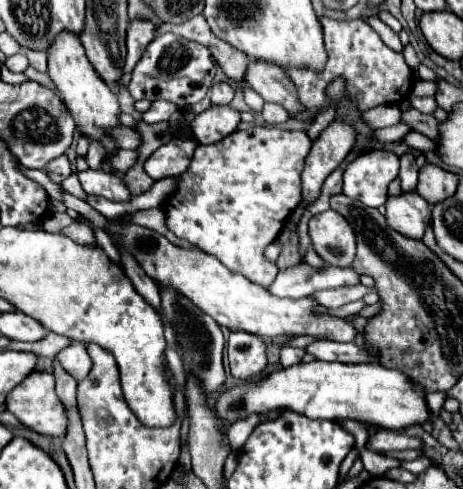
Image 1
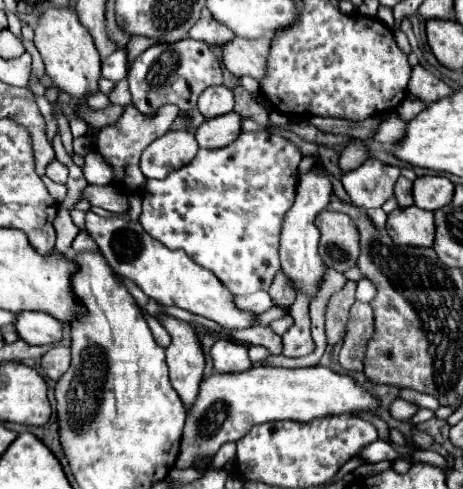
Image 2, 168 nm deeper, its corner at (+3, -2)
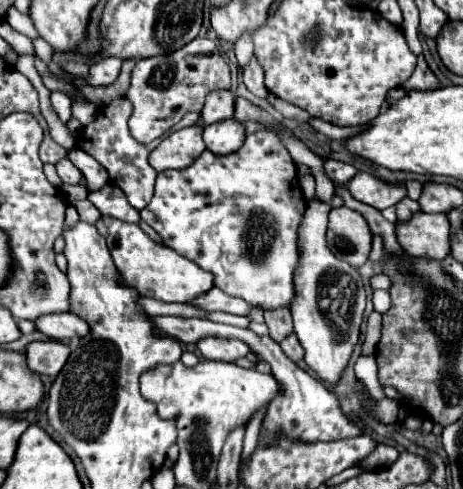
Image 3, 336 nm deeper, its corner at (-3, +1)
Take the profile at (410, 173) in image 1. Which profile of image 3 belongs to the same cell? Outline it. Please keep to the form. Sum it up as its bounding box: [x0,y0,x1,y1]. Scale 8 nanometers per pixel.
[396,197,420,221]

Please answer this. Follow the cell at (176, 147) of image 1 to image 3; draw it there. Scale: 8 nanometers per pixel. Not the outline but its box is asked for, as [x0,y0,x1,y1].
[150,125,206,171]

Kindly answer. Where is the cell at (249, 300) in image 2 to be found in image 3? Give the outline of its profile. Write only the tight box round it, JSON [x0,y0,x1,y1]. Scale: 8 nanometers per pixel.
[190,287,252,315]

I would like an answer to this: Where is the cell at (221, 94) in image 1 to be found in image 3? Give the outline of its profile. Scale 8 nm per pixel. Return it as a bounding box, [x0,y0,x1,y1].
[202,91,234,125]

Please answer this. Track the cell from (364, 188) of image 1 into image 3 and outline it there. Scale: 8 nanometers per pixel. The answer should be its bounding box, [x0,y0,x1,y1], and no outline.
[348,173,406,211]

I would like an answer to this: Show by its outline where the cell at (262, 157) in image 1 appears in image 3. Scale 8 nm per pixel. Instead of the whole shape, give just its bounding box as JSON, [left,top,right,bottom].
[140,129,306,311]

